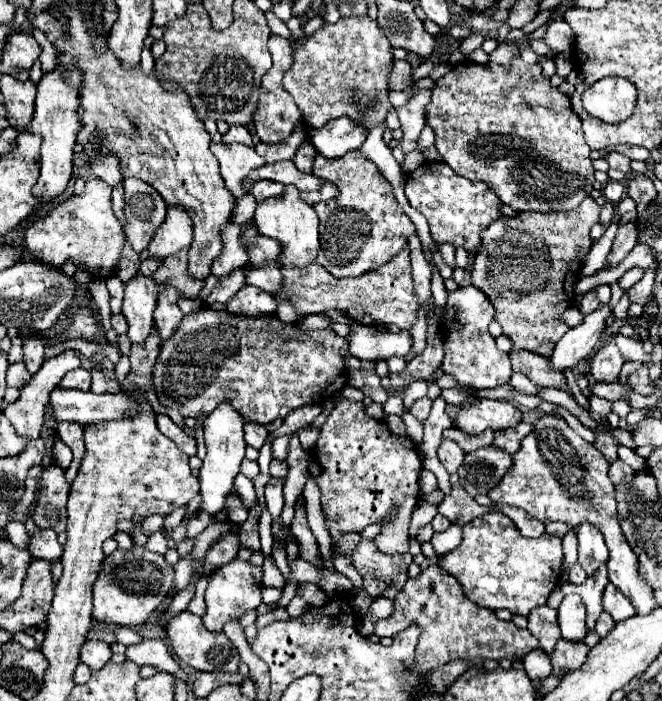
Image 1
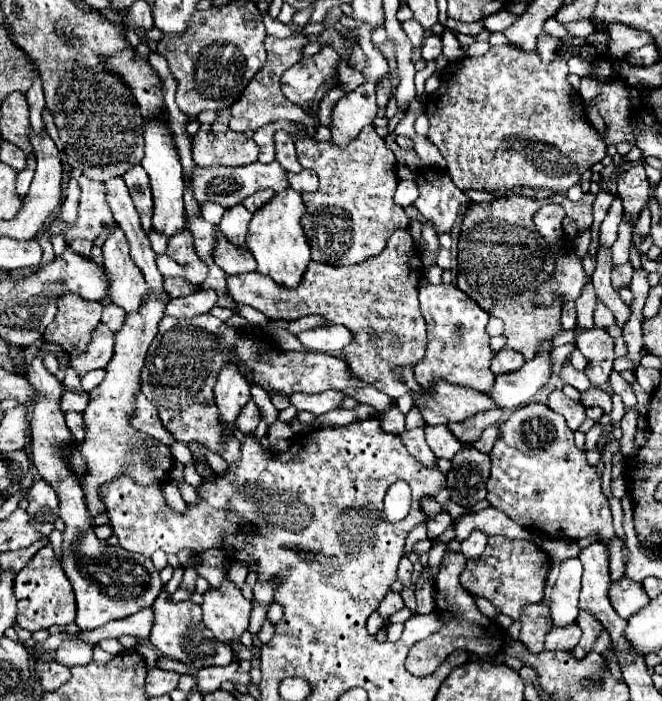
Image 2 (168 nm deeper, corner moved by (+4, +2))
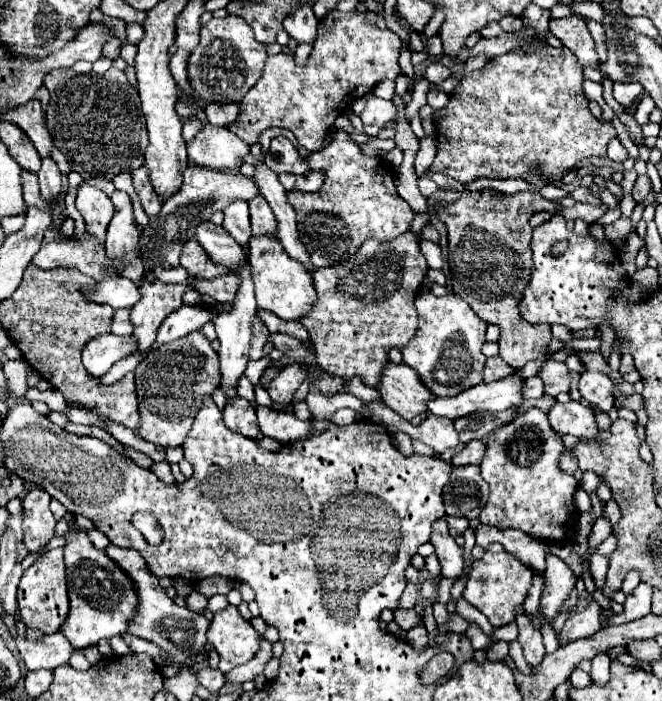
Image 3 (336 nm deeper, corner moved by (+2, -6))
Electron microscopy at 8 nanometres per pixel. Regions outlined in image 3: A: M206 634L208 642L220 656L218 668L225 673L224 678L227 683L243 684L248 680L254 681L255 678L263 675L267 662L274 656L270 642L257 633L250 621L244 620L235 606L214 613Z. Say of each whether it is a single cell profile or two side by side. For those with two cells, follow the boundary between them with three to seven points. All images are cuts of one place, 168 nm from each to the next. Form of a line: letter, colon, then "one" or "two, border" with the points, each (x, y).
A: two, border (260, 636), (259, 649), (256, 654), (245, 663), (236, 665), (225, 673)

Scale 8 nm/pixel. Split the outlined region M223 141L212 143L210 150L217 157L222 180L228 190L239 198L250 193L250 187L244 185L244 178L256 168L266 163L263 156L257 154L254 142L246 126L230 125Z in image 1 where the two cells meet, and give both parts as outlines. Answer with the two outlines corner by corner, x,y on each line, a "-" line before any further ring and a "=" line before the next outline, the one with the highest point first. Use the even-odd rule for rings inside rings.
233,124
230,125
229,130
227,133
223,134
223,141
224,143
241,143
245,144
246,146
254,146
254,142
249,130
246,126
=
219,142
212,143
210,150
217,157
222,180
233,196
239,198
250,193
250,187
244,185
244,178
266,163
265,158
257,154
255,147

